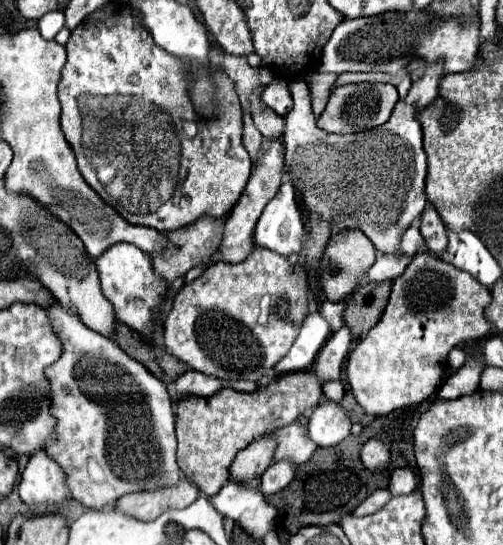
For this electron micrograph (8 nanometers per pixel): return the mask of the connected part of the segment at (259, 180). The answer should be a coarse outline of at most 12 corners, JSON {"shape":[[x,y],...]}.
{"shape":[[265,139],[223,241],[207,261],[245,261],[283,177],[283,139]]}

